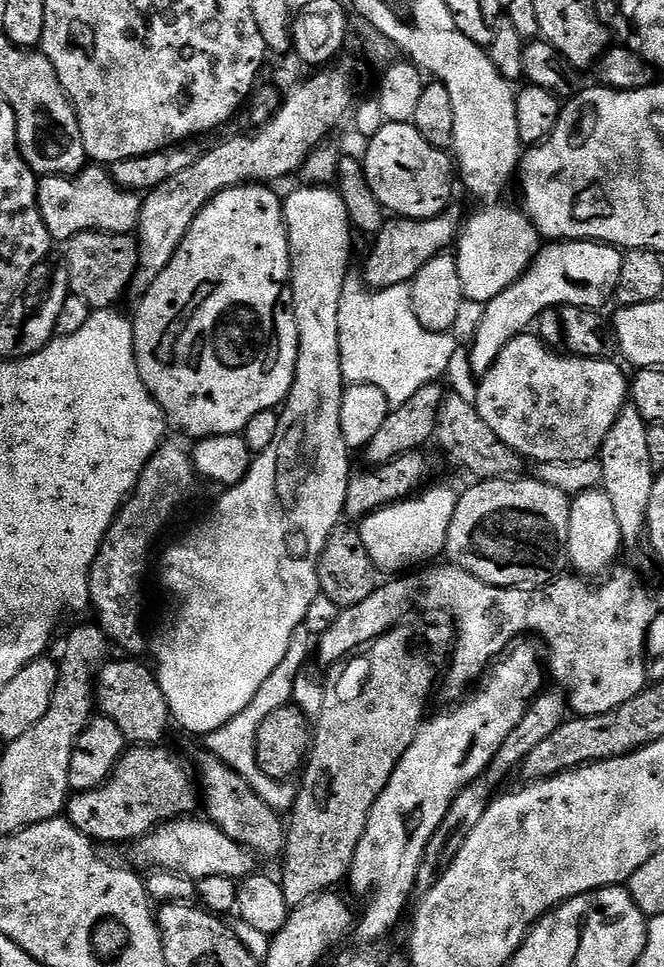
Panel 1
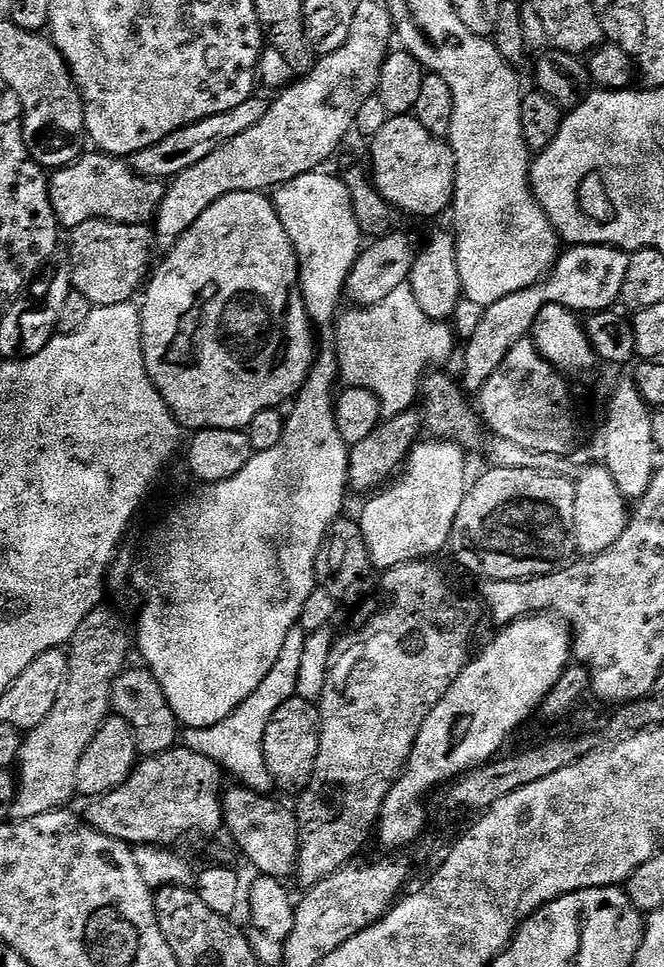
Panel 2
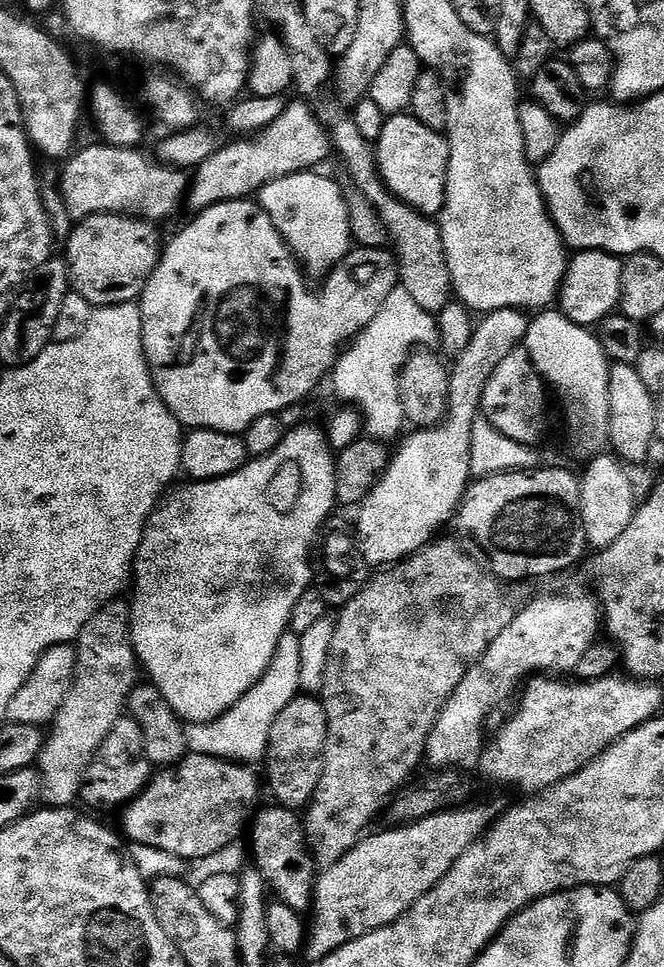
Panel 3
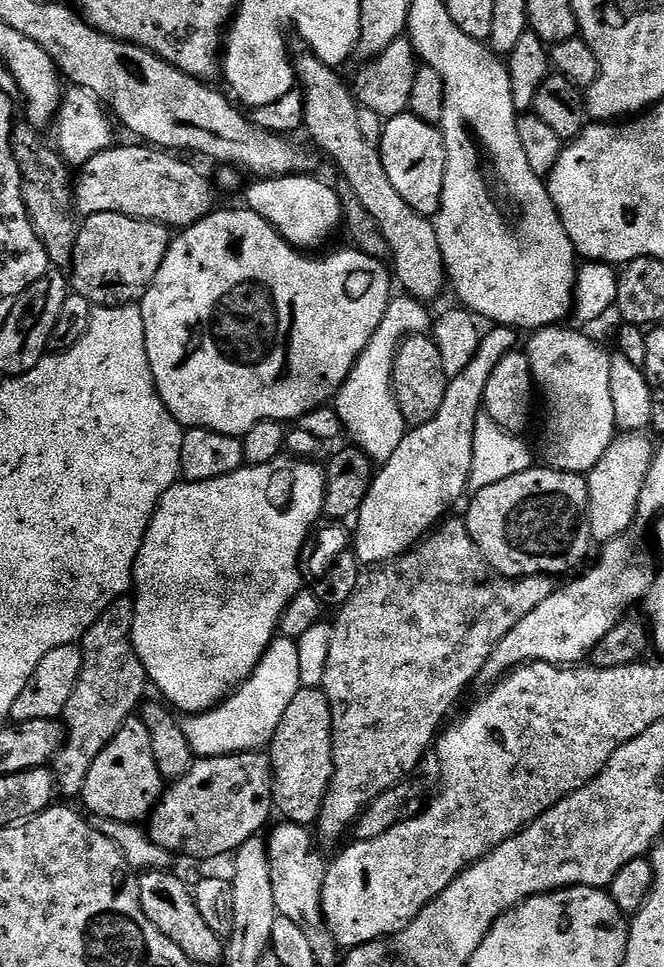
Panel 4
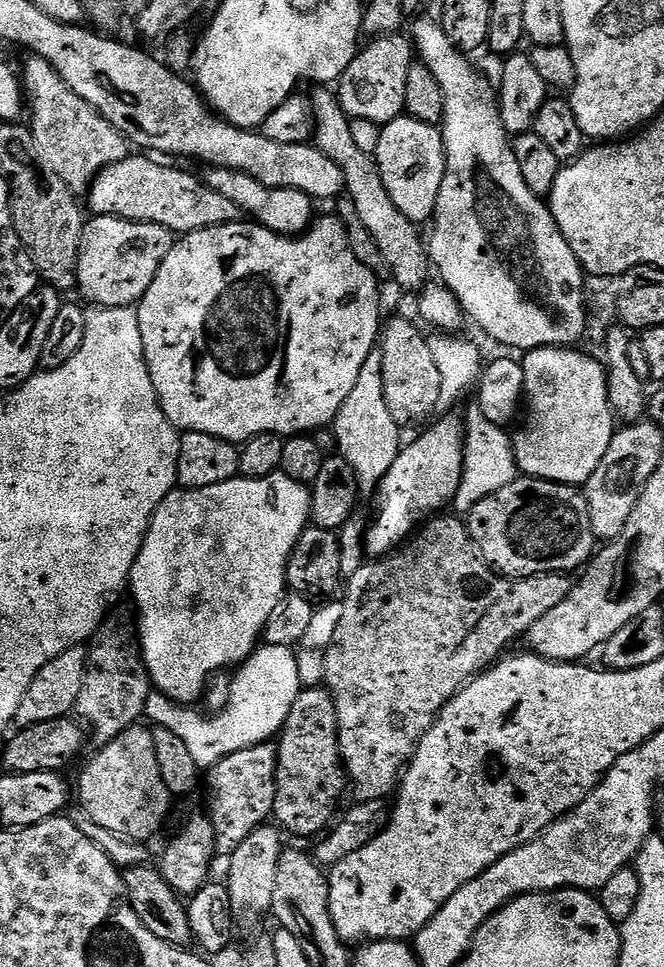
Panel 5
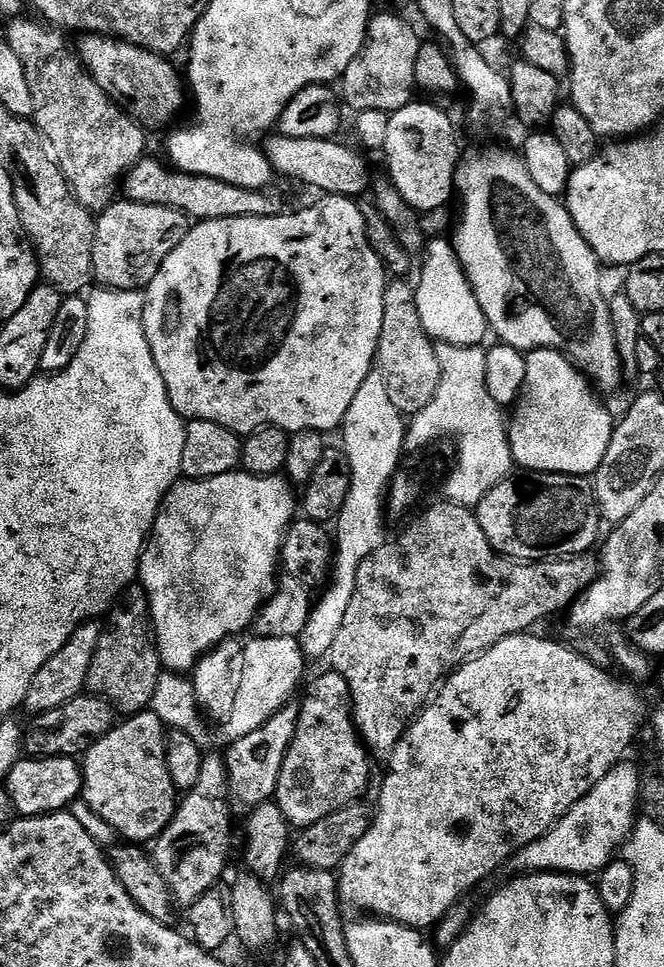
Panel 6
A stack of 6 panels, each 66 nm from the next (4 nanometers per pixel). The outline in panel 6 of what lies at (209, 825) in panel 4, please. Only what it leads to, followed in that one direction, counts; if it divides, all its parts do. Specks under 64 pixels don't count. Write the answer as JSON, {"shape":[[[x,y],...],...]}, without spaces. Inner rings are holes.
{"shape":[[[289,702],[285,704],[281,712],[274,714],[260,729],[228,745],[226,763],[230,796],[237,809],[240,807],[244,808],[243,810],[251,810],[260,804],[269,803],[275,797],[278,774],[282,774],[282,762],[290,750],[290,742],[296,733],[296,723],[299,717],[299,703]]]}

